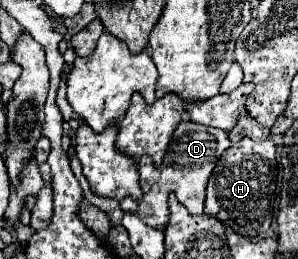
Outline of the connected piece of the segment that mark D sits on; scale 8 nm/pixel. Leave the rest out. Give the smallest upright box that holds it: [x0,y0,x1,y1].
[119,120,232,230]

